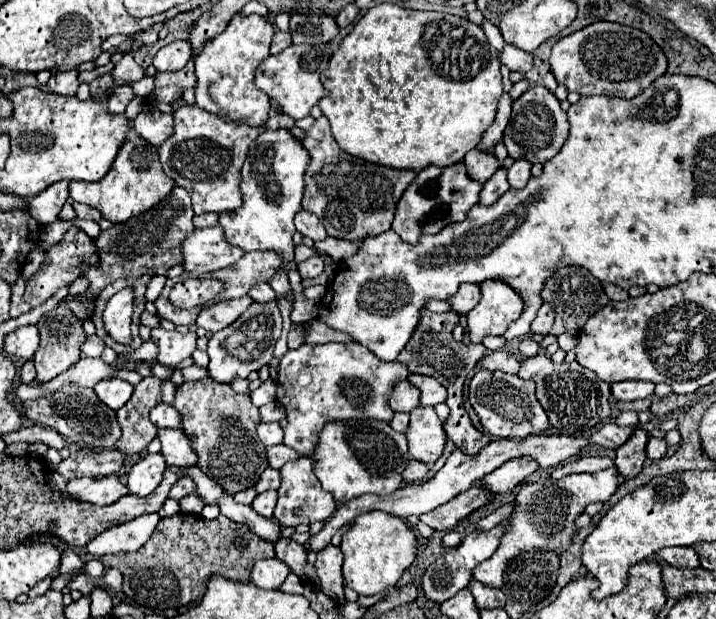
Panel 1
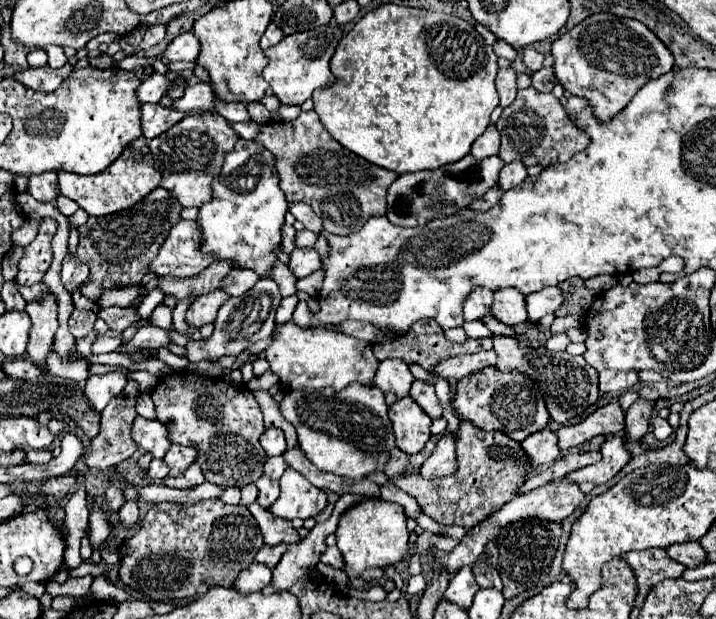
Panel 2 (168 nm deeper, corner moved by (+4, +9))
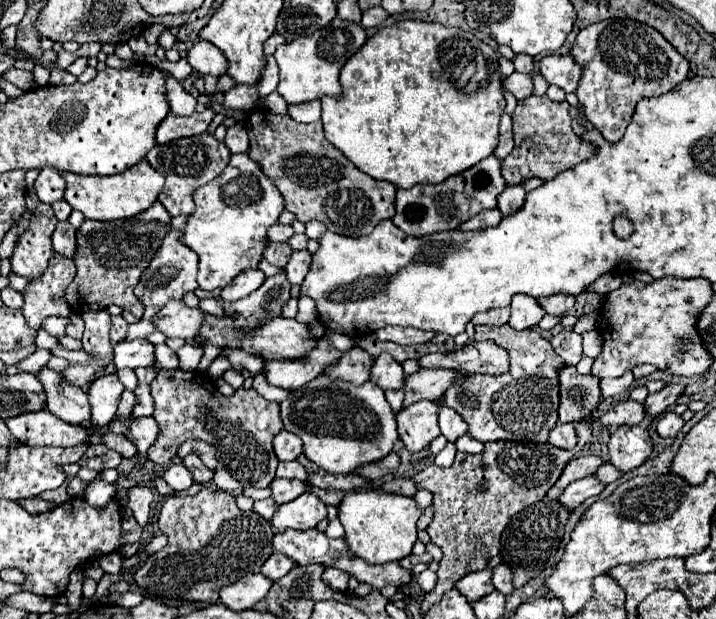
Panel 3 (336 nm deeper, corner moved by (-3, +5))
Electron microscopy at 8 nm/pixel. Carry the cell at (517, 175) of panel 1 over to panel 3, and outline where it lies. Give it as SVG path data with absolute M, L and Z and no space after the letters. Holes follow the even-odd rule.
M515 184L515 186L507 186L499 196L497 196L497 208L503 212L503 216L517 212L517 208L523 204L525 200L525 188L523 184Z

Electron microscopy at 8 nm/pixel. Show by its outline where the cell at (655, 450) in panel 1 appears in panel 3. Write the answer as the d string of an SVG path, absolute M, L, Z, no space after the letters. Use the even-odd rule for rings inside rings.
M667 412L667 414L663 414L661 418L659 418L659 422L657 422L657 434L661 436L661 438L675 438L677 436L677 432L683 428L683 420L681 420L681 416L677 416L677 414L673 414L673 412Z

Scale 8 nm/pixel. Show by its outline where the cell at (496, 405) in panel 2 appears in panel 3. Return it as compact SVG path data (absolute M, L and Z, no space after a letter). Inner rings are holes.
M509 324L503 326L477 326L475 340L493 340L507 348L511 356L511 368L503 376L477 376L469 374L457 380L449 392L445 392L445 404L459 412L469 426L469 436L479 442L493 440L533 440L533 444L547 442L549 432L557 424L559 388L557 370L563 366L563 358L557 356L539 332L515 330Z

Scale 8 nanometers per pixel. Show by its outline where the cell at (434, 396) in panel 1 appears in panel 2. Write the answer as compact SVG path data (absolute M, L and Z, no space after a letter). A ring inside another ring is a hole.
M414 380L410 388L410 396L418 402L418 406L430 416L430 418L442 418L442 406L434 392L434 388L422 380Z

